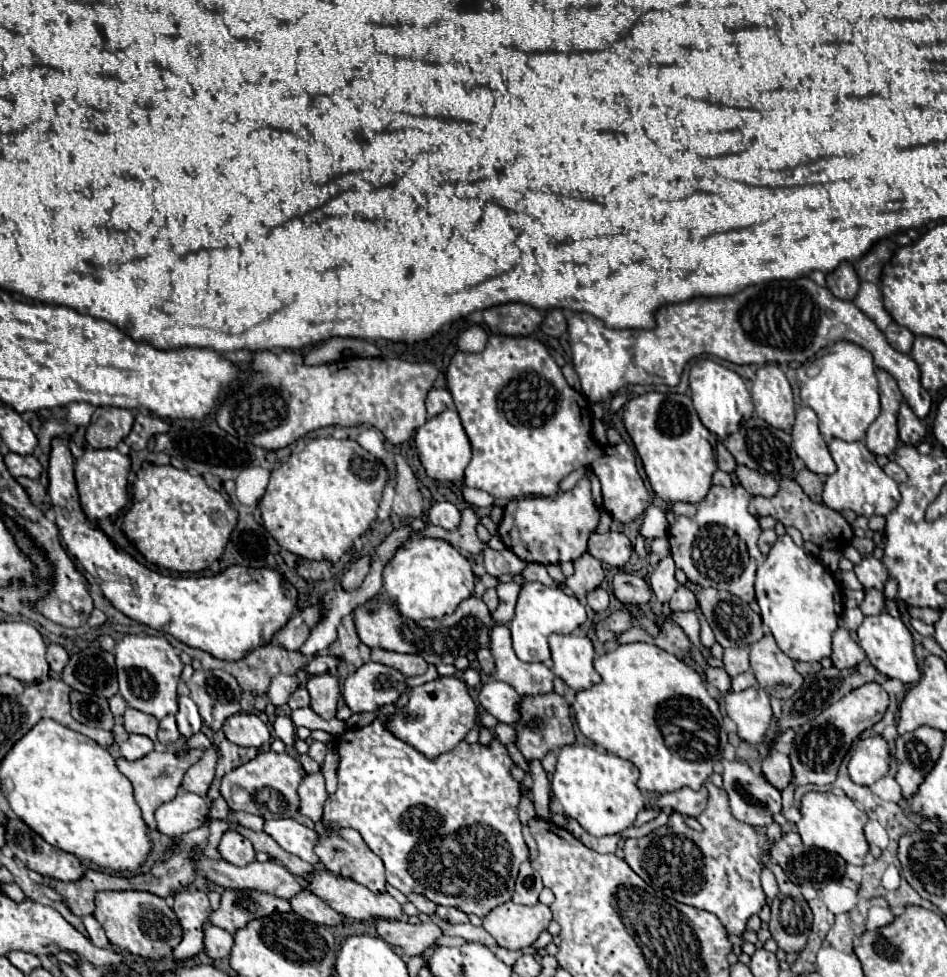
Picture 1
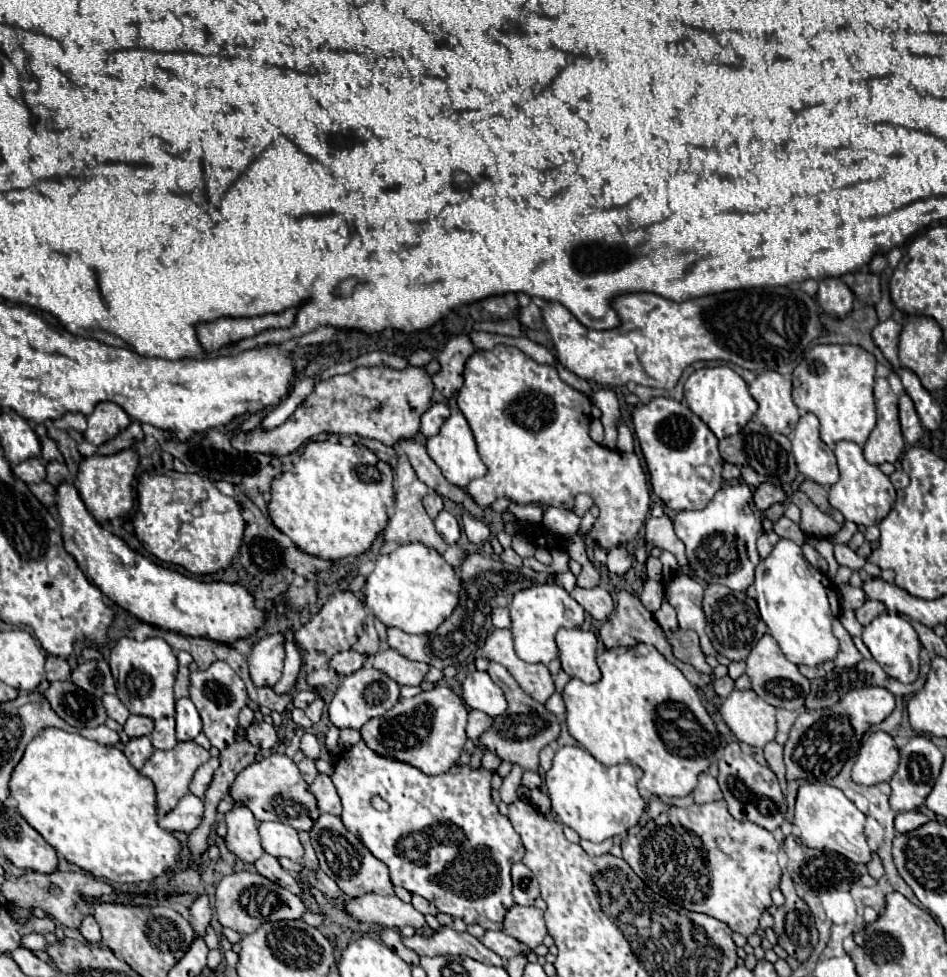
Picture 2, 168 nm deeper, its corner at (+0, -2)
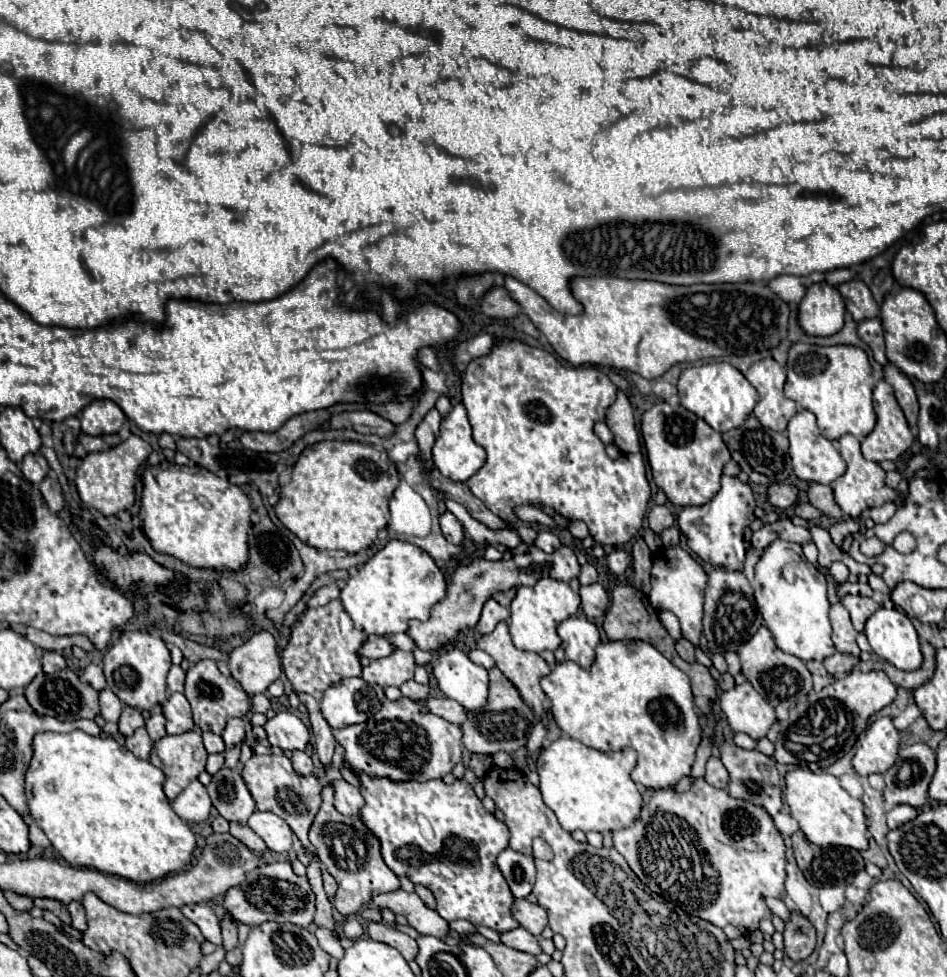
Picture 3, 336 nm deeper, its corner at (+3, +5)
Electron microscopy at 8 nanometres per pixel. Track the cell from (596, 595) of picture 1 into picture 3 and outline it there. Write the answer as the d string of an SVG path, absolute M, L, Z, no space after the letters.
M595 582L589 586L581 586L579 596L581 596L581 608L589 620L601 618L605 614L607 606L609 606L609 596L601 584Z

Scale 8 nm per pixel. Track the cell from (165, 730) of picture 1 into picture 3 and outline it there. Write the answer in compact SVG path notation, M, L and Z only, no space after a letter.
M153 714L153 716L145 722L145 728L147 728L151 740L159 740L159 738L167 736L167 732L165 732L165 716L163 716L163 714Z

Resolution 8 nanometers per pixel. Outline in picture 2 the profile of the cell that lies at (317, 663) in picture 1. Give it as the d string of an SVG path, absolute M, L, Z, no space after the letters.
M342 651L338 655L334 655L334 659L330 661L330 667L334 667L334 671L338 675L350 675L354 671L358 671L364 663L366 663L366 655L360 655L358 651Z

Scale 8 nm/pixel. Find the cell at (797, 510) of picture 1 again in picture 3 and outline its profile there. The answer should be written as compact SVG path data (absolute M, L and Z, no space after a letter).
M799 502L799 504L795 506L795 516L805 518L805 520L815 520L815 518L823 516L823 512L821 512L819 508L815 508L813 504L809 504L809 502Z

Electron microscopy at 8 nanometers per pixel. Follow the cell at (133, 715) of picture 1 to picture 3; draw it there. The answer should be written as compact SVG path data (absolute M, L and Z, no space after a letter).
M123 706L123 714L119 718L119 732L123 736L131 736L143 724L145 724L145 720L143 720L143 716L141 716L141 712L137 708Z

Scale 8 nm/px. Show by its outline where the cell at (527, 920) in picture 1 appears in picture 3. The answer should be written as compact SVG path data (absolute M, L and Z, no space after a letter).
M515 900L511 906L511 914L533 936L539 936L547 926L547 912L539 904L531 904L527 900Z

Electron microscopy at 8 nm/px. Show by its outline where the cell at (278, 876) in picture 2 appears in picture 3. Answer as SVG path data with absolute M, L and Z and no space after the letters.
M231 822L231 836L235 836L239 842L243 842L247 848L251 848L251 852L259 852L259 854L265 854L269 852L265 842L249 828L249 826L239 826L235 822Z

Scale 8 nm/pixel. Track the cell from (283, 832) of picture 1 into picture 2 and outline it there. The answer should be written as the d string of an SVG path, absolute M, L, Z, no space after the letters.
M264 821L260 823L260 837L266 853L296 861L302 859L302 845L298 841L298 831L294 831L290 825L278 821Z

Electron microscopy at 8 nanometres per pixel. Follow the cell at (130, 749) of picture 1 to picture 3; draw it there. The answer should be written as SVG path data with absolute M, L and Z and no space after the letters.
M137 728L133 736L129 736L125 740L125 746L141 760L147 760L149 758L149 752L153 748L153 740L147 736L147 730L145 728Z

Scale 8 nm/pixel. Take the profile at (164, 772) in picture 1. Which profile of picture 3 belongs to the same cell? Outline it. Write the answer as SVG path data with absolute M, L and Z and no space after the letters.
M195 732L165 736L153 744L153 752L161 758L161 770L165 774L163 790L171 802L205 770L207 752L201 736Z

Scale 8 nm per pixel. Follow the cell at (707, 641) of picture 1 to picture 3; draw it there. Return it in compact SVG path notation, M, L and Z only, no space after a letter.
M679 546L663 548L653 556L649 602L653 608L665 608L665 610L671 610L673 614L677 614L683 636L687 640L691 640L693 644L699 642L701 632L703 632L703 626L701 626L703 592L701 590L705 588L705 582L707 582L707 574L701 568L701 564L697 564L697 560L693 556L689 556L685 550L681 550Z

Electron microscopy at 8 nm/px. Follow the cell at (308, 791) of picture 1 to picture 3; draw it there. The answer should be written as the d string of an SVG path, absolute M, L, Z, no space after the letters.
M335 780L331 786L335 788L335 808L345 816L357 816L359 808L365 804L361 792L345 780Z

